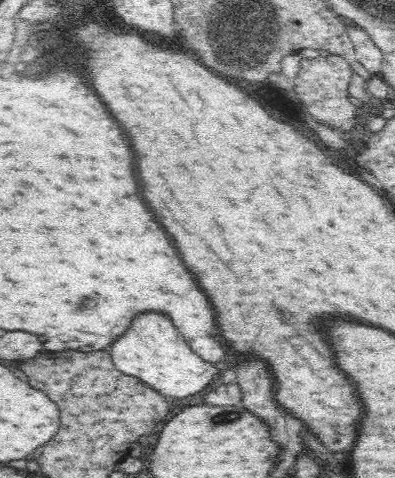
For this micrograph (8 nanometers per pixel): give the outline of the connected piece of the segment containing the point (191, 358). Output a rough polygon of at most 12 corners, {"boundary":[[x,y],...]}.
{"boundary":[[140,315],[112,345],[114,367],[166,399],[220,371],[162,315]]}

